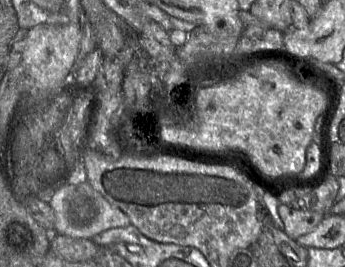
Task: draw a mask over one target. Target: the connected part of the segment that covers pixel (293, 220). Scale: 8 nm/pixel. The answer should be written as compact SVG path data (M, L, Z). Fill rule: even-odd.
M279 204L278 214L284 224L285 234L292 240L308 234L324 219L320 213L284 204Z

